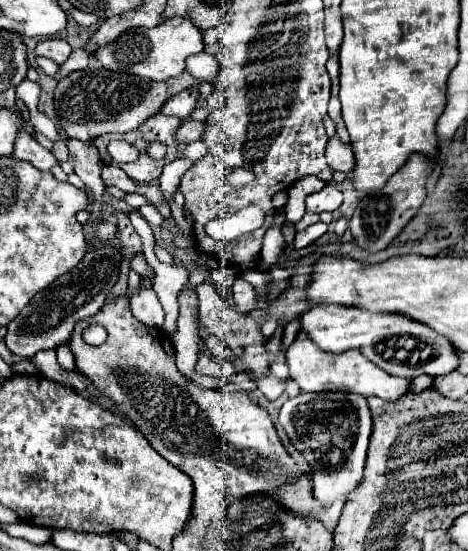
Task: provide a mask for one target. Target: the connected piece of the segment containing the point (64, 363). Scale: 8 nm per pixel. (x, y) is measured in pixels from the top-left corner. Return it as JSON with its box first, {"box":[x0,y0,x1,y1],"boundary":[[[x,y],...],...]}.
{"box":[56,345,74,371],"boundary":[[[62,345],[62,347],[56,349],[56,353],[58,353],[58,363],[60,363],[60,367],[66,369],[66,371],[74,371],[74,357],[72,357],[70,347],[68,347],[68,345]]]}

